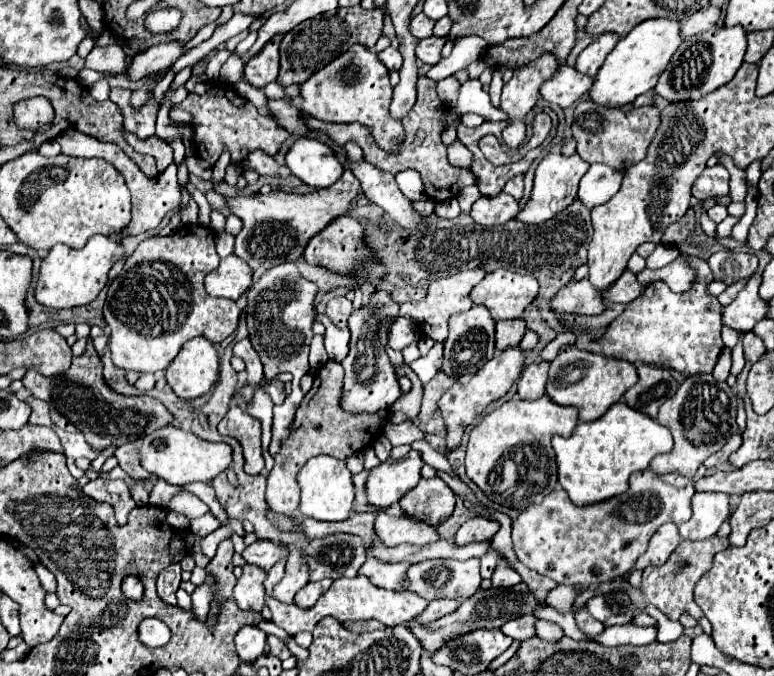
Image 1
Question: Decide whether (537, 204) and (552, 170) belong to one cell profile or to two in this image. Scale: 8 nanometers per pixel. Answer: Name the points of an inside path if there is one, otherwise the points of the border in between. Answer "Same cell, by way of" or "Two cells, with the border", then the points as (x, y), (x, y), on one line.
Same cell, by way of (546, 187)

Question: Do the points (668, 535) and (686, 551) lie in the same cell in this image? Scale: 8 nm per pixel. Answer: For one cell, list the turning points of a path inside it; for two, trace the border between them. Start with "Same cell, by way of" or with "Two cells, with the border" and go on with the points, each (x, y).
Two cells, with the border (643, 570), (651, 566), (664, 564), (683, 540)

